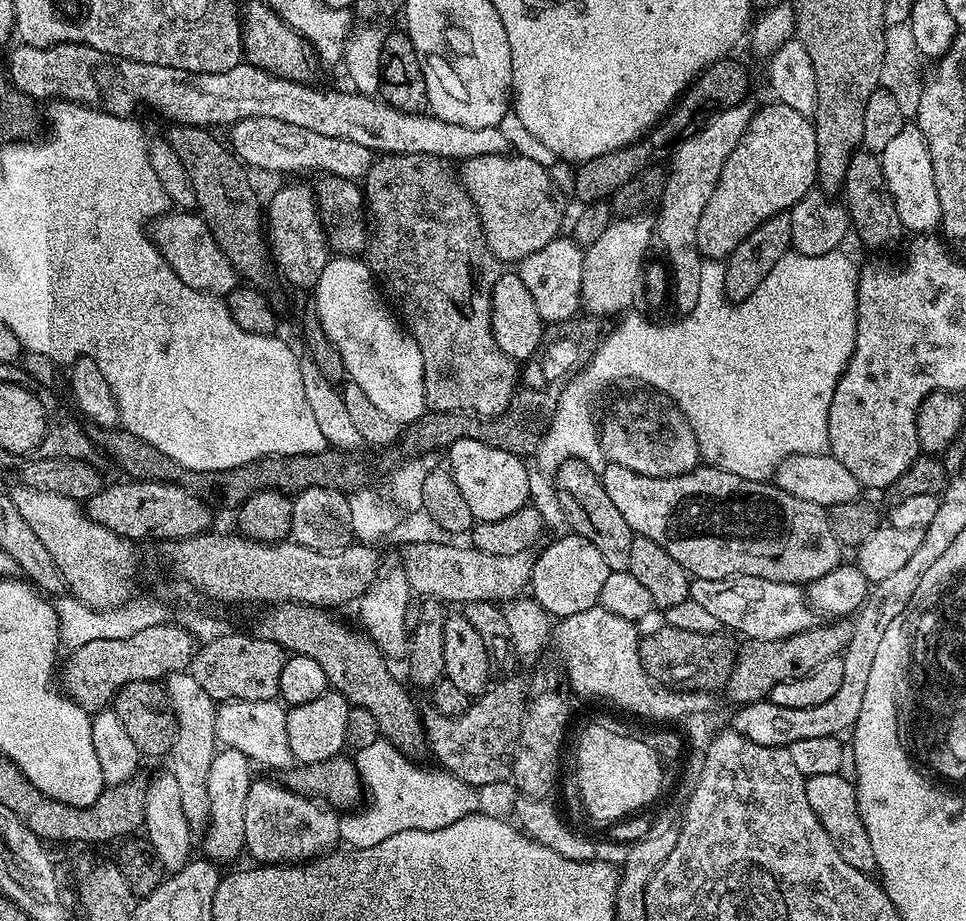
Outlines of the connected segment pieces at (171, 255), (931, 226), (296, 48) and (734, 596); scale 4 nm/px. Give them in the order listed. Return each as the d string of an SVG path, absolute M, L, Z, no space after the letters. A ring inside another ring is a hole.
M176 210L157 217L150 228L150 239L166 258L174 274L177 274L178 278L191 289L211 292L224 298L239 285L239 273L222 253L209 227L197 213Z
M905 123L904 128L898 130L898 135L886 145L886 150L879 153L879 158L904 229L912 234L935 233L941 227L942 206L938 202L938 186L934 186L934 166L930 162L930 150L922 138L922 130L915 123Z
M267 3L248 4L244 10L242 8L242 43L243 59L256 68L271 72L273 76L308 82L316 72L318 57L315 48L303 36L299 36L273 8L269 8Z
M727 576L721 580L693 579L688 586L689 597L698 602L729 633L741 632L748 640L781 640L813 627L813 609L805 591L798 584L770 582L753 576Z

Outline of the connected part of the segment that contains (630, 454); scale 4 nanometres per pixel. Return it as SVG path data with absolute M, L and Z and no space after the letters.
M640 390L620 397L610 408L604 420L601 419L598 435L604 459L607 463L623 466L626 470L644 477L676 477L692 472L700 464L700 447L690 424L686 422L671 396L654 390Z

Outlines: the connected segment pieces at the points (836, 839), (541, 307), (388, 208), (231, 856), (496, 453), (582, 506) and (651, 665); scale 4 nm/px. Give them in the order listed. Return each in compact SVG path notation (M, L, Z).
M818 774L805 779L806 798L810 798L810 810L818 814L818 822L822 822L822 830L830 834L830 842L834 842L834 850L842 854L842 862L846 862L855 872L876 872L874 862L874 846L870 846L870 834L866 834L866 826L862 826L862 818L858 810L856 786L844 774Z
M561 234L555 240L546 242L542 250L534 250L534 254L519 261L518 271L522 282L526 284L526 290L530 290L534 306L538 306L538 314L542 314L548 324L569 320L581 311L584 251L575 240Z
M380 154L373 159L372 165L368 167L368 172L362 177L362 191L365 201L367 201L367 215L369 217L384 216L381 220L374 221L373 224L371 221L370 236L374 242L367 245L366 256L370 261L372 275L378 281L380 292L386 297L387 303L394 309L396 316L402 321L408 334L413 336L421 351L425 388L424 400L427 411L467 412L481 418L495 418L509 411L514 400L514 393L518 388L518 364L506 354L502 354L502 350L498 350L498 342L494 342L492 323L490 322L490 314L492 313L490 298L494 290L494 282L500 277L502 264L492 253L492 249L488 247L474 202L454 175L453 165L449 161L439 160L430 154Z
M221 747L210 762L206 778L208 795L208 823L203 829L204 852L207 859L224 866L227 860L236 860L245 851L244 835L246 834L246 794L254 779L249 758L233 748Z
M470 438L449 444L446 455L446 467L452 473L462 498L466 498L473 521L498 522L498 518L506 518L506 514L514 514L529 503L532 484L528 481L528 468L524 465L527 463L521 457Z
M568 460L561 464L554 473L556 479L556 504L564 515L575 535L594 542L609 572L626 572L630 566L630 542L634 535L632 527L622 518L622 514L614 507L614 502L604 489L603 479L595 469L586 467L577 460Z
M661 626L652 637L641 639L640 661L648 675L657 684L686 692L719 693L727 685L736 665L737 641L723 631L694 634L691 630L678 630Z

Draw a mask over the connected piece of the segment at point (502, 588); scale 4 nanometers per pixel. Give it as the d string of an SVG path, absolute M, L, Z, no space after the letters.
M412 544L404 552L402 571L409 589L420 596L429 596L429 601L445 600L448 604L463 606L470 600L491 600L493 602L511 602L523 597L529 591L532 582L532 562L534 556L531 551L522 554L482 554L477 548L465 546L459 548L456 544Z

